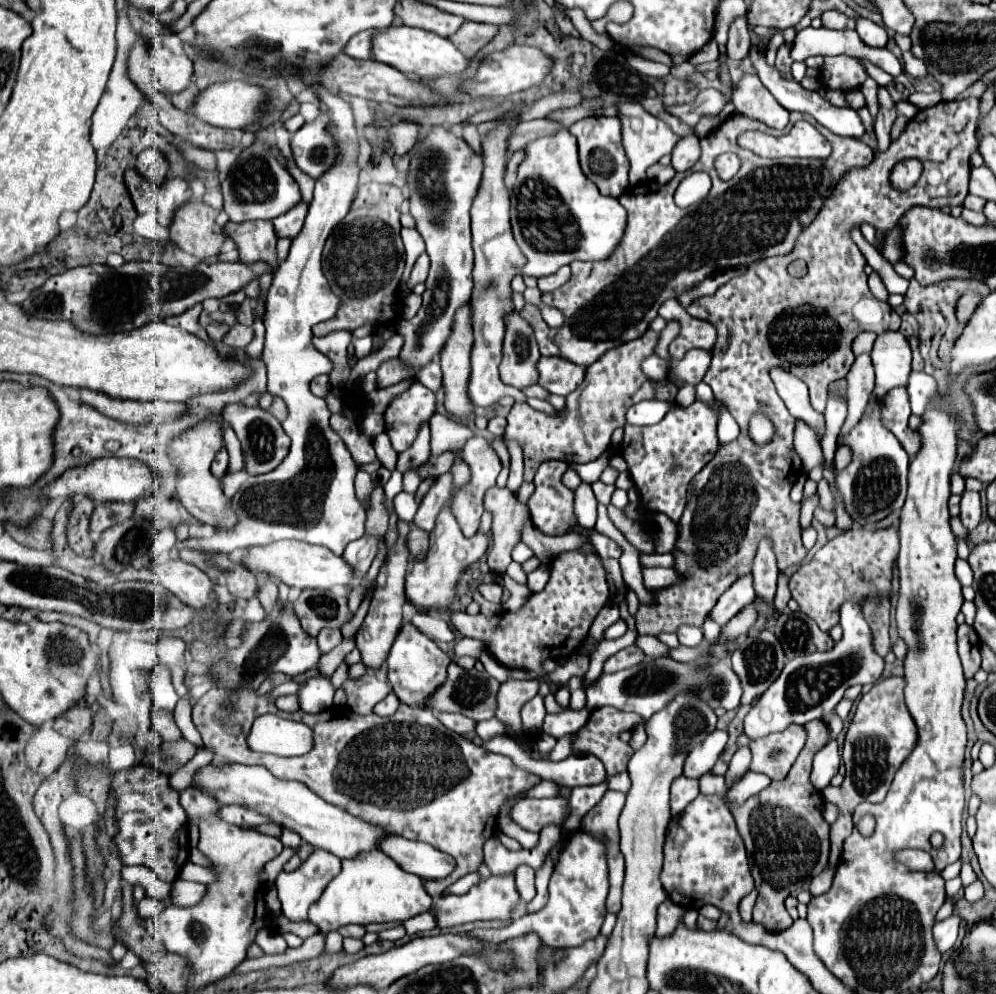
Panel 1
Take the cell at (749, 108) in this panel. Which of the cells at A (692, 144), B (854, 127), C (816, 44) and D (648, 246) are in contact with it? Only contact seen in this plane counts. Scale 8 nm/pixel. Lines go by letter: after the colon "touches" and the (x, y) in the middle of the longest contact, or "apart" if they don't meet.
A: apart
B: touches (771, 92)
C: apart
D: touches (750, 118)

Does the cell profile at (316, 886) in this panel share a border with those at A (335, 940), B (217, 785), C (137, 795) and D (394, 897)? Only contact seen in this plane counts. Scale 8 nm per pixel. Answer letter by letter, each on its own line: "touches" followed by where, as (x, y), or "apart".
A: apart
B: touches (329, 852)
C: apart
D: touches (324, 888)

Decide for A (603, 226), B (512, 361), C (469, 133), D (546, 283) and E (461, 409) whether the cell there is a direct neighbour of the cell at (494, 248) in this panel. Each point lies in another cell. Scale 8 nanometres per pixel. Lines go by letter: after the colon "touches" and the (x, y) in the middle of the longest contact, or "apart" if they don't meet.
A: touches (512, 233)
B: touches (502, 346)
C: touches (481, 146)
D: apart
E: touches (469, 362)

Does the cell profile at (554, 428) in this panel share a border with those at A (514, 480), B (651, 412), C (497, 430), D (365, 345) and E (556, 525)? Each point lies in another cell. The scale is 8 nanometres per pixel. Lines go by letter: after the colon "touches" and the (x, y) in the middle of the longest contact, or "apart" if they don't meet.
A: touches (522, 455)
B: touches (635, 403)
C: touches (506, 425)
D: apart
E: touches (548, 460)

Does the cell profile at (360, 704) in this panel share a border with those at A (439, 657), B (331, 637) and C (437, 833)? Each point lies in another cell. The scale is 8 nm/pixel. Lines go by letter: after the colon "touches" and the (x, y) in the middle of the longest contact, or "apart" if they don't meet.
A: touches (390, 685)
B: apart
C: touches (358, 712)

